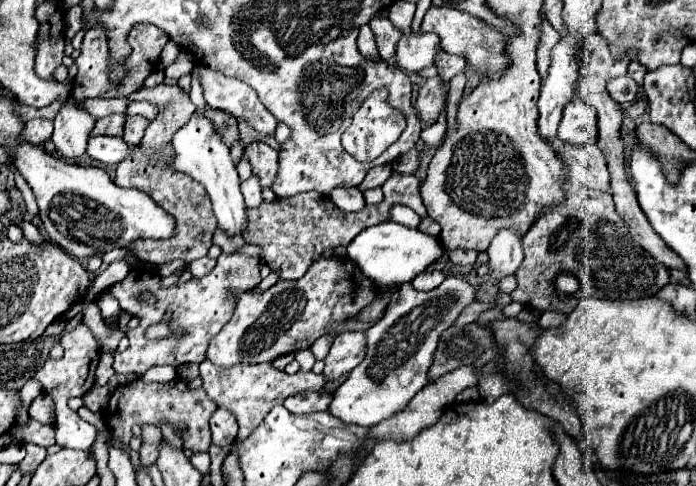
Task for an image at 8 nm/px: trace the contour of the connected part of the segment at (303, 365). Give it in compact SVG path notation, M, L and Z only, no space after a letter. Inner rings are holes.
M302 350L302 352L294 352L294 360L300 364L300 370L312 370L316 358L312 354L312 350Z

